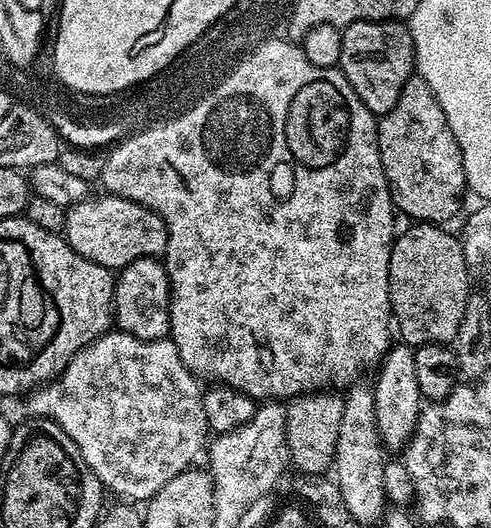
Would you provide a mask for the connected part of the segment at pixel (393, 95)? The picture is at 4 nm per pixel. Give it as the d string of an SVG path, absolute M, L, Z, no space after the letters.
M361 20L342 29L342 45L338 68L348 78L348 86L364 102L366 109L381 118L396 106L404 82L415 75L414 43L409 27L393 20Z

